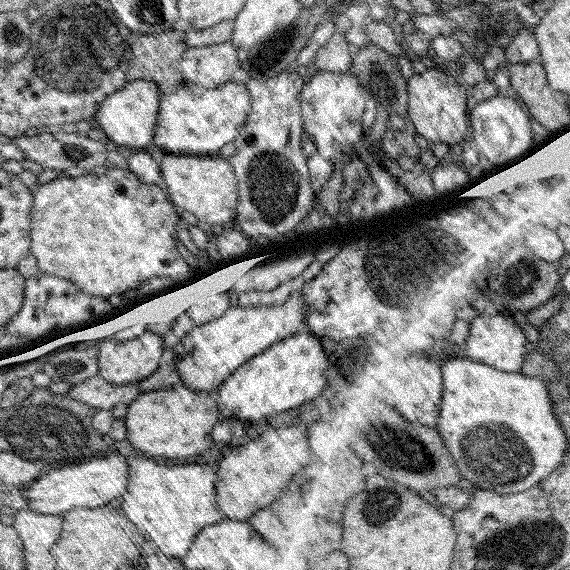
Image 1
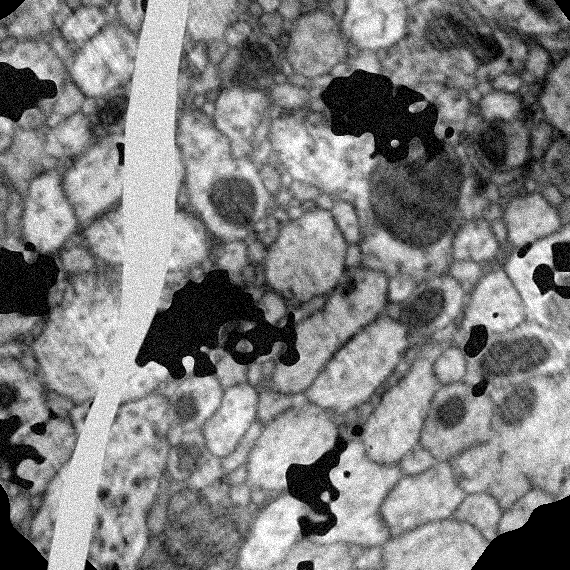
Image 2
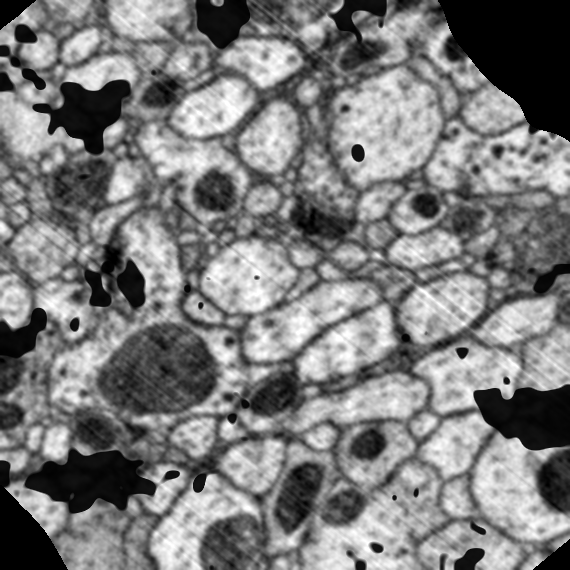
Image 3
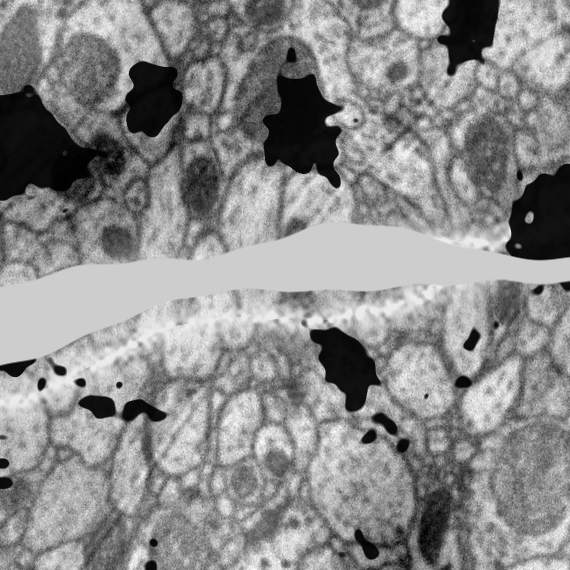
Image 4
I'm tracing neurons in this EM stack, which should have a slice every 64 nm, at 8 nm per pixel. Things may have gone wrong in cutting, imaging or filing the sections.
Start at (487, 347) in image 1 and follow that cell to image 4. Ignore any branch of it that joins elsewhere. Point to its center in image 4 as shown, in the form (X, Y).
(175, 22)

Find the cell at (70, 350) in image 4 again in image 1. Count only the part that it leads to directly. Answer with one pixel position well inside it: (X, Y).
(236, 549)

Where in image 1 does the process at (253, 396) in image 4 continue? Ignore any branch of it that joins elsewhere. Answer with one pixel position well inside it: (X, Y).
(121, 363)

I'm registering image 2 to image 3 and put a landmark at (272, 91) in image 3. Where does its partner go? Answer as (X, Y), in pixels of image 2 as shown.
(78, 224)

